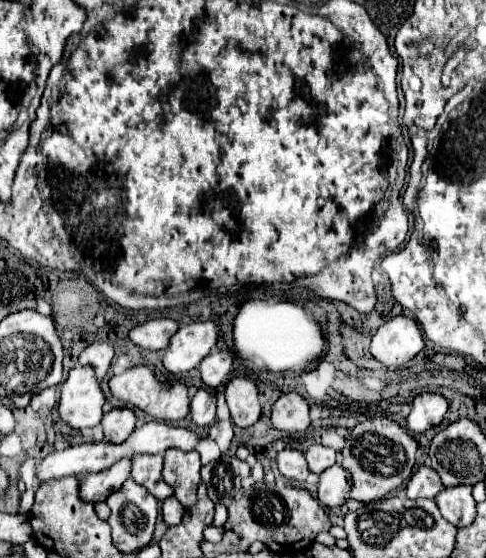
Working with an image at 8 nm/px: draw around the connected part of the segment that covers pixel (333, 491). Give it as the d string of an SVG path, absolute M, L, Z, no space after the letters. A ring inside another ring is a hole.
M334 464L332 468L326 468L320 474L320 482L318 482L318 500L324 506L342 506L348 500L348 492L350 492L350 480L348 480L348 472L344 472L344 468L340 468L340 464Z

